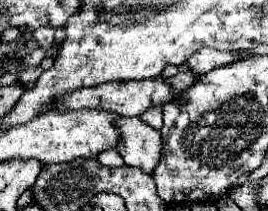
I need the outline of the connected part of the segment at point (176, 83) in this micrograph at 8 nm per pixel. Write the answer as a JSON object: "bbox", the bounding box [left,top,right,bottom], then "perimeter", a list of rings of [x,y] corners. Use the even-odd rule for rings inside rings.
{"bbox":[168,71,198,93],"perimeter":[[[184,71],[184,73],[178,73],[178,75],[170,77],[170,79],[168,79],[168,83],[172,85],[172,89],[174,89],[174,91],[182,93],[182,91],[186,91],[186,87],[190,87],[190,83],[194,83],[194,79],[196,79],[196,77],[198,77],[198,75],[196,75],[196,73],[192,73],[192,71]]]}

